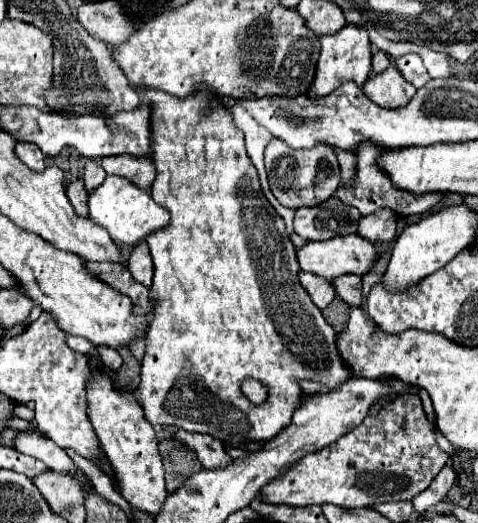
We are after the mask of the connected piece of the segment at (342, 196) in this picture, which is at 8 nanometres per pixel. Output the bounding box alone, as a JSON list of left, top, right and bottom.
[335,142,445,216]

